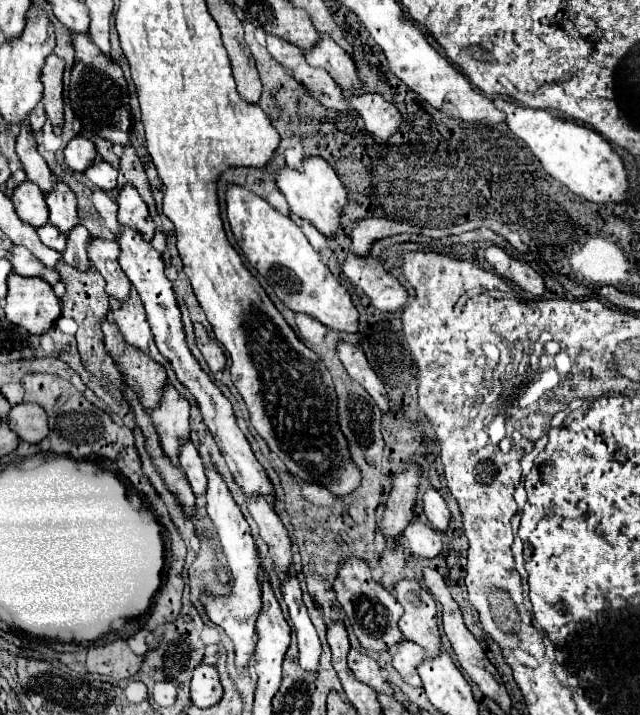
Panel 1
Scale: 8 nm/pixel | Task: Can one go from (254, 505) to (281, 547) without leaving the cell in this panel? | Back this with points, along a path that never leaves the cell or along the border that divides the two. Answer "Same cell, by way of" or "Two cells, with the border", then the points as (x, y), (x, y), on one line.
Same cell, by way of (283, 540)

